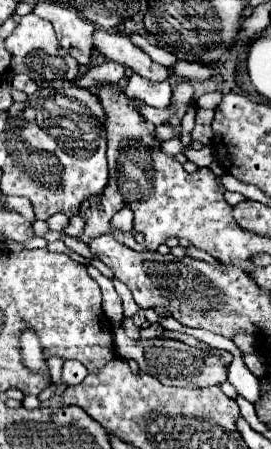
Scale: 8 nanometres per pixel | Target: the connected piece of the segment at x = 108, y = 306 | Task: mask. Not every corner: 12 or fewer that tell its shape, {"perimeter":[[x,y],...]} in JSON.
{"perimeter":[[93,266],[89,274],[103,290],[103,310],[119,326],[123,320],[121,298],[113,282]]}

